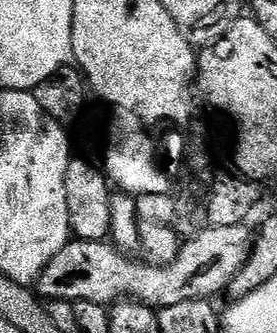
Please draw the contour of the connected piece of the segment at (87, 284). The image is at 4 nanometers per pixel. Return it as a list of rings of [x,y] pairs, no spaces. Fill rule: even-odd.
[[[247,225],[234,228],[208,226],[200,234],[187,239],[181,245],[176,259],[165,266],[141,260],[139,257],[132,258],[136,256],[129,256],[108,240],[103,242],[69,240],[62,248],[62,252],[58,252],[58,256],[54,256],[54,260],[50,260],[50,264],[46,264],[46,268],[41,272],[38,293],[44,300],[61,298],[70,303],[94,300],[103,306],[115,304],[121,300],[131,300],[143,302],[145,306],[163,308],[170,304],[182,304],[182,300],[198,300],[199,298],[212,300],[215,299],[215,294],[223,295],[227,291],[236,273],[246,264],[248,254],[251,253],[254,245],[253,231],[250,232],[248,229]]]

